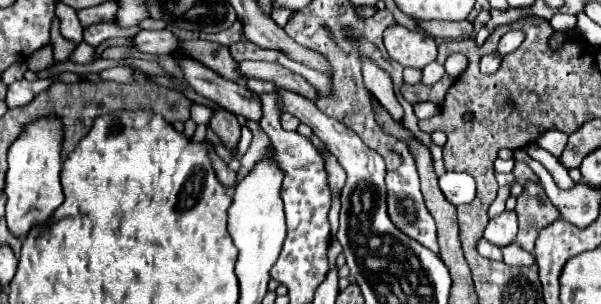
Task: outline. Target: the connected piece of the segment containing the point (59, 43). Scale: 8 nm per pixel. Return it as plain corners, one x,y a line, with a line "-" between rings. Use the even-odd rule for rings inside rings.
54,18
54,28
52,28
53,57
57,63
64,63
69,60
70,55
76,49
77,44
68,41
61,36
59,24
59,18

